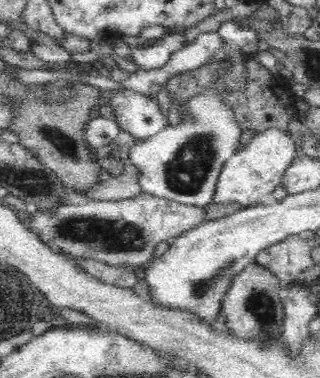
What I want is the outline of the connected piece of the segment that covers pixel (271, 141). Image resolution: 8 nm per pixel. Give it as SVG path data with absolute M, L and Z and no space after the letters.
M270 127L255 133L248 145L226 161L218 178L213 202L237 201L241 207L252 206L262 195L270 195L281 185L284 172L297 157L298 144L288 129Z

